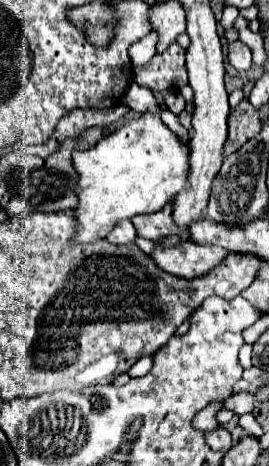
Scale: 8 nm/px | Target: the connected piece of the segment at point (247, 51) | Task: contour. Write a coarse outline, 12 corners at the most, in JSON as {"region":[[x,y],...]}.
{"region":[[239,40],[227,46],[235,70],[251,68],[251,48]]}

